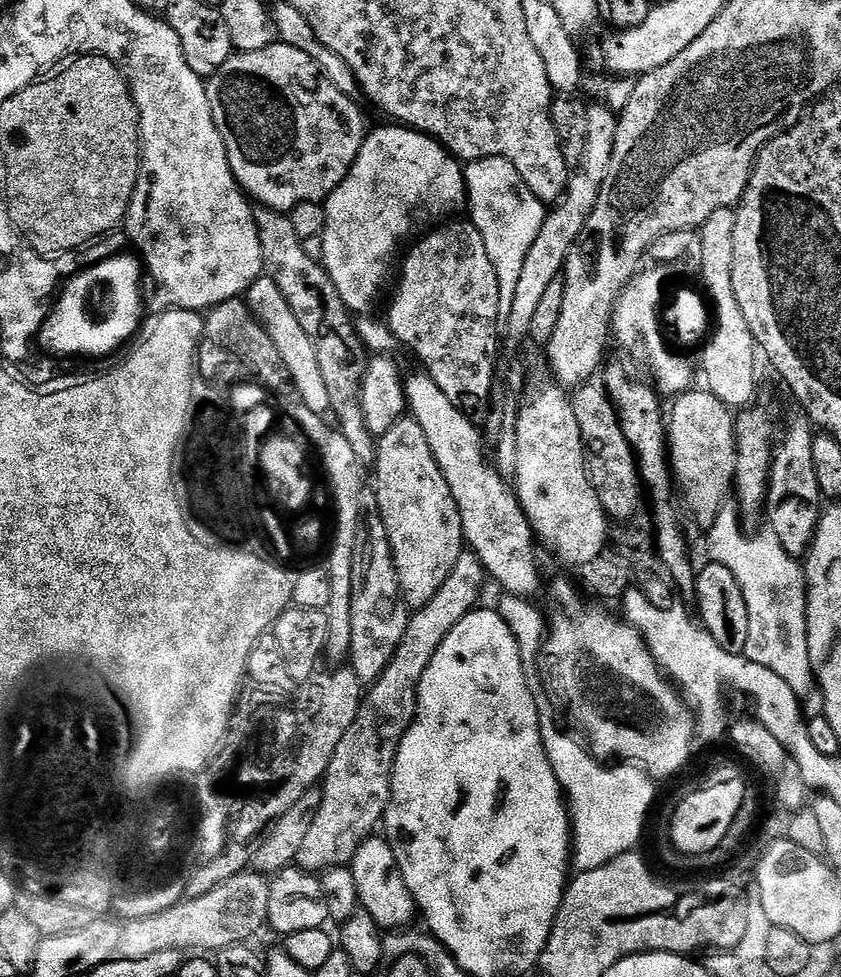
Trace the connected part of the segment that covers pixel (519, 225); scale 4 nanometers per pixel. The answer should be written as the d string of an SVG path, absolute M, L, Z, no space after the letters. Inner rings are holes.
M501 156L471 161L464 168L464 180L468 186L466 208L472 211L470 223L482 234L486 254L490 254L490 262L494 262L494 274L498 274L500 283L500 315L505 318L514 303L523 263L542 230L546 205L530 190L515 166Z

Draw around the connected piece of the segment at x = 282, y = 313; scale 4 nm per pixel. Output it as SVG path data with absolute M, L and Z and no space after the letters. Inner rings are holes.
M253 286L246 293L249 310L256 316L256 321L270 334L274 346L278 346L278 354L282 354L282 362L292 378L292 388L300 395L299 403L306 410L324 416L330 409L330 393L326 391L326 382L322 378L322 370L318 367L318 354L314 354L314 342L302 330L298 318L294 318L294 310L290 310L290 302L282 298L282 290L271 286Z

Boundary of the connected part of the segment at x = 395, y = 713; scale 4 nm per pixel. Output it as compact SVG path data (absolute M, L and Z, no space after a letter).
M466 550L458 558L450 578L442 582L442 590L438 590L438 594L430 598L427 606L417 608L411 613L406 634L402 634L402 642L390 666L386 666L386 670L376 679L376 683L367 689L354 718L354 726L346 730L342 742L338 742L338 750L334 750L334 758L330 758L328 773L322 781L323 796L320 808L313 812L307 821L306 838L299 847L295 867L301 868L304 872L324 874L331 868L351 865L357 850L381 827L384 811L388 809L388 800L392 797L392 767L396 761L396 751L400 739L408 733L408 727L416 718L416 691L422 682L422 674L426 674L426 666L430 666L446 634L450 634L450 630L454 630L454 626L458 626L458 622L462 622L462 618L466 618L469 612L479 605L476 603L480 600L484 580L486 581L486 573L482 562L472 551Z

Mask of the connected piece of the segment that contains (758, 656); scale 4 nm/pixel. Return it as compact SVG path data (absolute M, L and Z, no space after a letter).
M725 506L720 509L718 518L712 528L707 529L708 552L711 563L726 566L734 578L738 578L738 586L742 586L742 598L746 598L746 610L750 610L750 638L746 638L743 655L750 662L758 662L766 666L766 670L774 670L790 690L807 698L817 687L816 673L812 671L810 654L808 653L808 585L796 576L788 580L788 572L784 567L790 564L786 550L778 542L771 530L764 530L761 536L752 536L746 531L737 509Z

